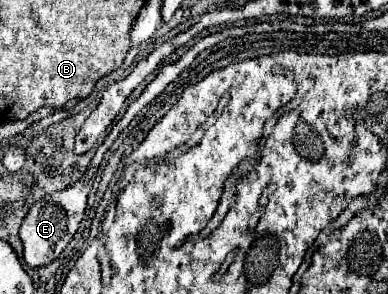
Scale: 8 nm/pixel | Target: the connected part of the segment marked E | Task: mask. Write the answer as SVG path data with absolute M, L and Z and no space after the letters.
M80 179L78 183L74 183L62 191L46 195L44 199L36 201L30 207L30 211L24 217L22 227L20 227L20 239L22 239L22 247L24 247L26 265L42 267L46 263L52 263L62 253L62 249L72 239L72 235L78 231L78 225L84 217L88 191L90 191L90 185Z

